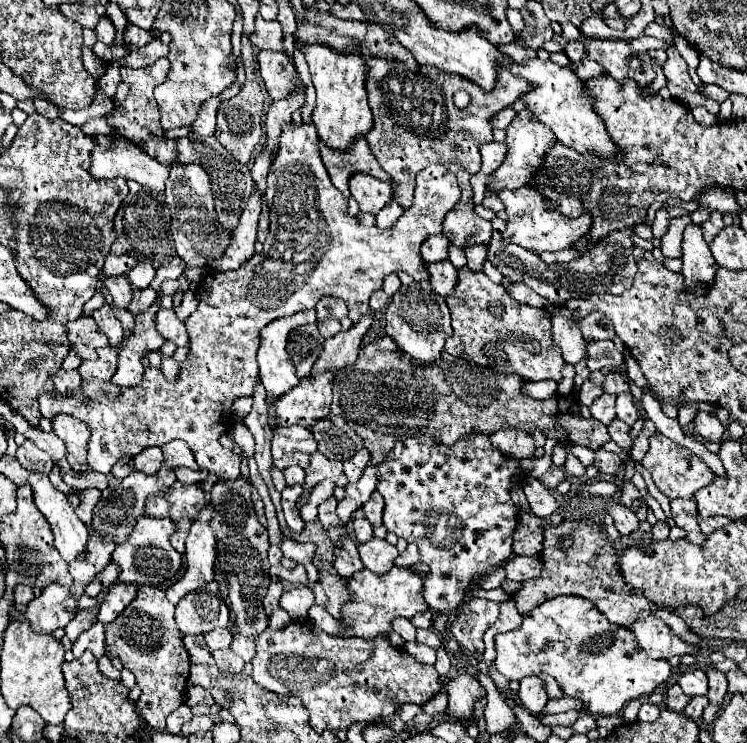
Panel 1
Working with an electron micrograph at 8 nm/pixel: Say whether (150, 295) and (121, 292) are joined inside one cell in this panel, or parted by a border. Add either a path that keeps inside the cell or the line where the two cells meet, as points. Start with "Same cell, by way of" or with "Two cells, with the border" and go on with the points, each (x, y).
Two cells, with the border (127, 309), (129, 302), (131, 302), (132, 300), (134, 289)

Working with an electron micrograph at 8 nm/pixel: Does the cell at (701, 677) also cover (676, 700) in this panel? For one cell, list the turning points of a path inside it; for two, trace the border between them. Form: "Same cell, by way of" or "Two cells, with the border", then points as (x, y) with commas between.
Two cells, with the border (675, 681), (681, 687), (681, 690), (683, 690), (683, 692), (687, 694), (687, 696), (691, 697)

